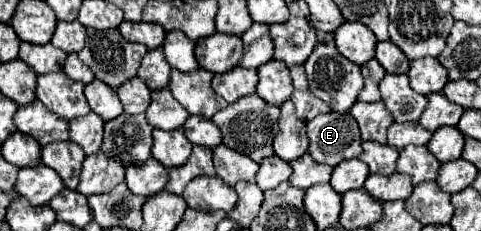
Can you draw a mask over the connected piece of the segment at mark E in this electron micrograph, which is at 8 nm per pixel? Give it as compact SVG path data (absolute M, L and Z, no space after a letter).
M323 113L307 123L309 155L331 167L361 155L357 121L349 113Z

